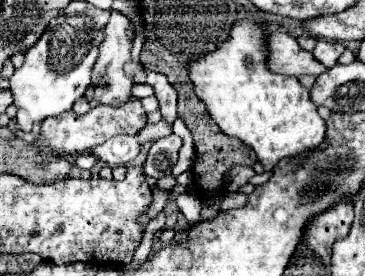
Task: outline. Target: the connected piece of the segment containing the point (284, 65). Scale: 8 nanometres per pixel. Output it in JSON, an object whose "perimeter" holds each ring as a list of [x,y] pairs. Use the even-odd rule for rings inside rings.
{"perimeter":[[[282,32],[268,34],[268,58],[266,66],[268,70],[276,74],[286,76],[300,76],[300,74],[314,74],[320,76],[326,68],[322,64],[316,64],[314,56],[298,46],[298,42]]]}

